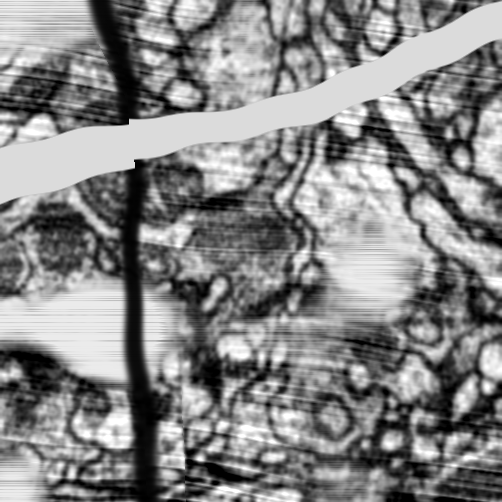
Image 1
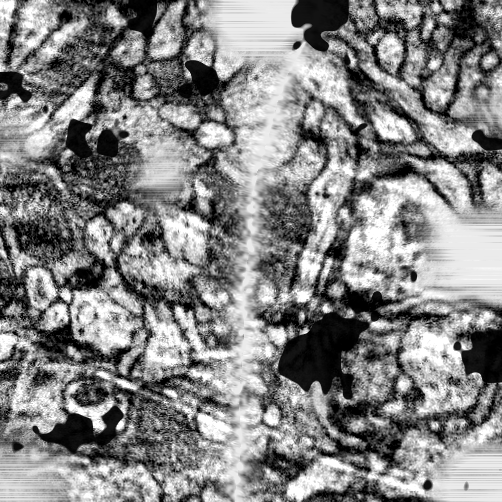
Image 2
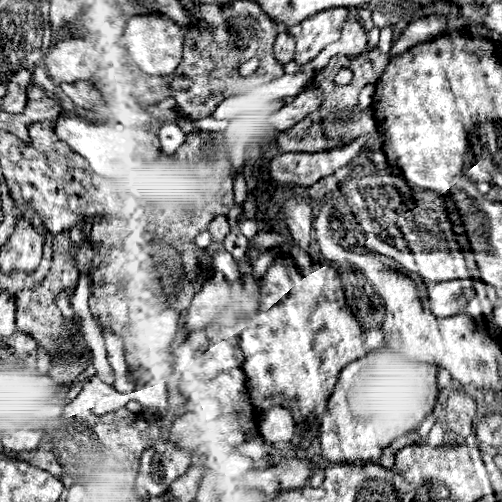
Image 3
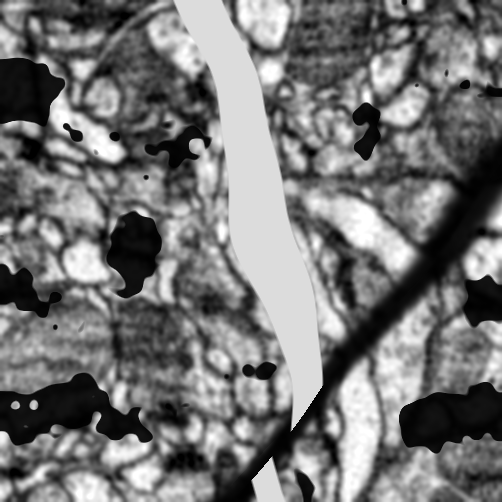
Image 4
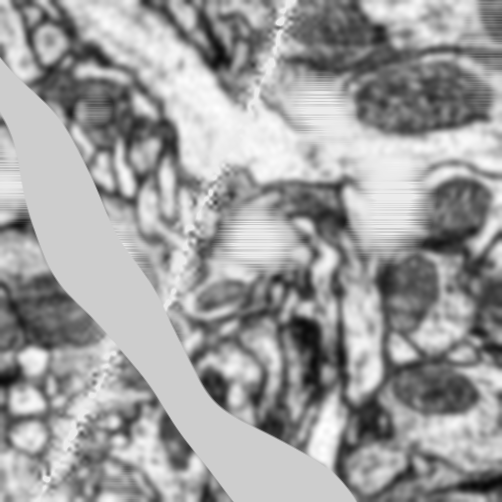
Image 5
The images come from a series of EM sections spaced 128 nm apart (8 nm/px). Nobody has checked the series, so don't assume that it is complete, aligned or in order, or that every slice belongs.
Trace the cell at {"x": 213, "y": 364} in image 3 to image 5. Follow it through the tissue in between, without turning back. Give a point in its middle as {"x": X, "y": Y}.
{"x": 175, "y": 453}

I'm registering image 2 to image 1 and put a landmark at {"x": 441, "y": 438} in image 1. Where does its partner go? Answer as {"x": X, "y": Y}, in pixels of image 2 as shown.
{"x": 469, "y": 414}

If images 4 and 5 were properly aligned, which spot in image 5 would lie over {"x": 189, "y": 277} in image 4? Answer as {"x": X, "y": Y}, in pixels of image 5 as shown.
{"x": 153, "y": 216}

